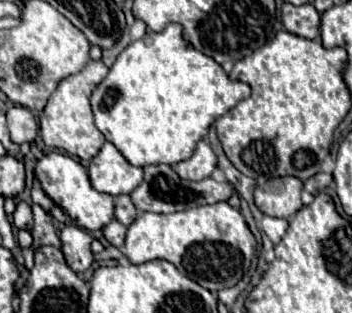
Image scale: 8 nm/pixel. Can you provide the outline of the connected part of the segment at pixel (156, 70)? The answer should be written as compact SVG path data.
M171 23L163 31L147 31L143 39L133 41L113 63L109 75L101 81L101 85L91 95L91 107L95 115L95 125L111 141L123 157L137 167L167 163L175 165L193 155L195 145L209 133L209 127L233 109L241 99L251 95L251 87L243 81L233 81L223 71L223 67L197 51L185 37L183 27L179 23Z

